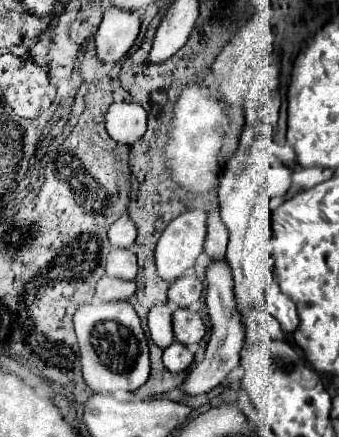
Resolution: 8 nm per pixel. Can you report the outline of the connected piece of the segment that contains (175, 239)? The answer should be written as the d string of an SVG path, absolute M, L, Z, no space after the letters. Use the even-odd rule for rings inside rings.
M188 210L174 218L156 244L156 270L166 282L174 282L194 266L206 238L206 212Z

